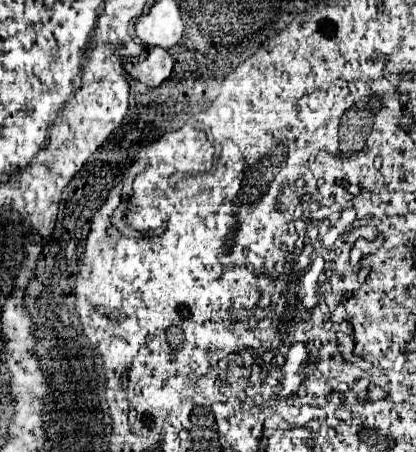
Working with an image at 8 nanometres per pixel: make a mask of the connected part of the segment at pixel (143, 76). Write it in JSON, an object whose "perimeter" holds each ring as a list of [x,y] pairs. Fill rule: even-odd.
{"perimeter":[[[154,47],[148,51],[144,61],[132,63],[128,67],[128,73],[130,73],[130,77],[134,77],[136,81],[140,81],[146,87],[158,87],[170,77],[172,65],[174,65],[174,61],[168,55],[168,51]]]}

